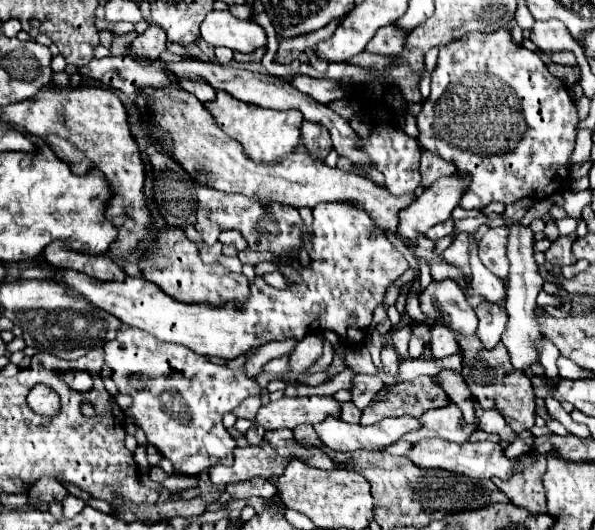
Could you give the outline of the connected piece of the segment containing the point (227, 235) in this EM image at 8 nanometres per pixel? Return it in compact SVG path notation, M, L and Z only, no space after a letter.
M225 231L221 237L219 237L219 241L223 243L223 245L231 245L231 247L235 247L237 251L243 251L243 249L247 249L247 241L241 237L241 233L237 233L237 231Z

